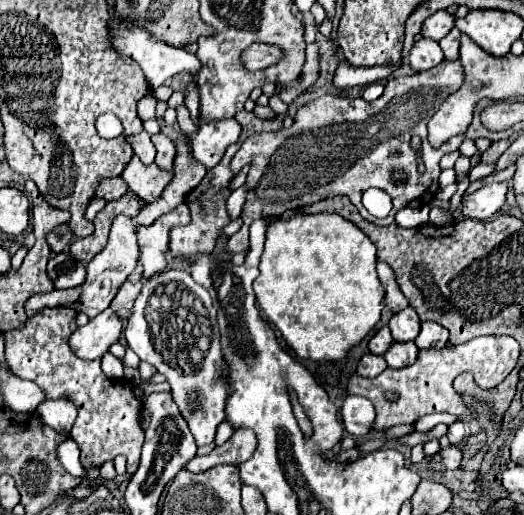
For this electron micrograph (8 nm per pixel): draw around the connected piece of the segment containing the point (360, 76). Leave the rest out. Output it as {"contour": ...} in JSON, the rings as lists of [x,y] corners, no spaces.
{"contour":[[[342,54],[340,56],[340,64],[338,70],[334,74],[334,86],[344,90],[344,88],[352,88],[352,86],[368,86],[380,78],[390,76],[398,66],[376,66],[376,68],[356,68],[352,64],[346,62],[346,58]]]}

